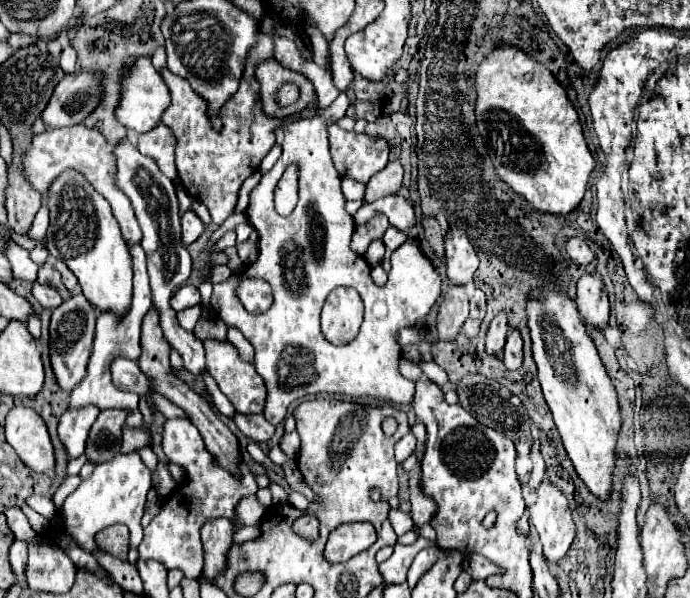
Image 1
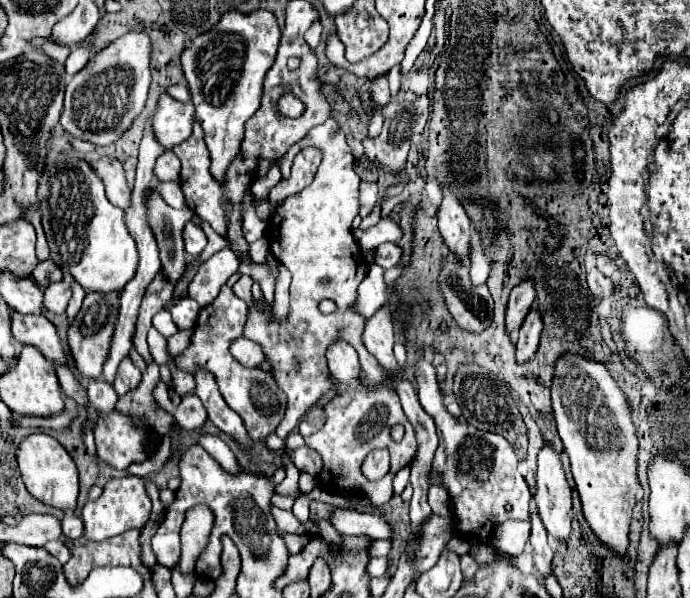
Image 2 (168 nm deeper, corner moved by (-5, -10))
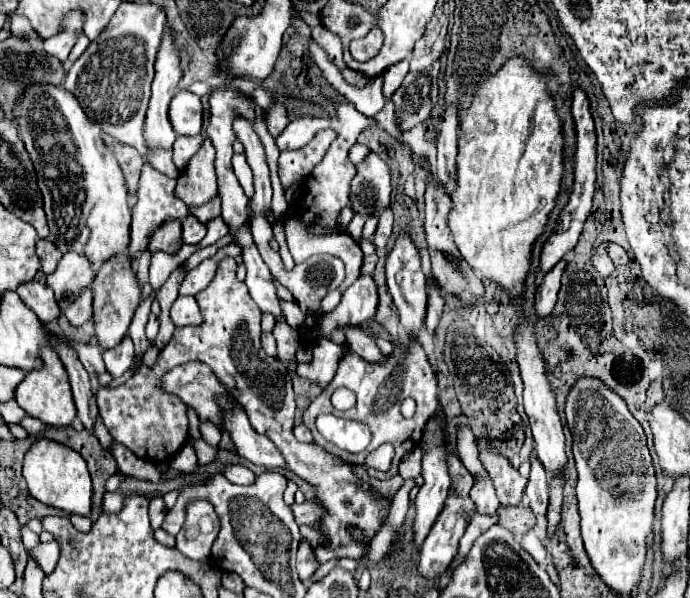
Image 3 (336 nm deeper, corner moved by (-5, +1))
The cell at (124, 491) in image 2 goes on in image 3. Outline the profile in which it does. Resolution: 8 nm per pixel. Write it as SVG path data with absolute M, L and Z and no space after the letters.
M108 492L104 496L104 512L116 512L124 504L124 496L118 492Z

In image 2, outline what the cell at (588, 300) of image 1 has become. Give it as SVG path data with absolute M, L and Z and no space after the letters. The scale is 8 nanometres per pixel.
M592 269L592 271L588 273L588 287L590 287L592 295L598 297L598 299L602 299L602 297L610 297L610 295L614 293L614 285L612 285L612 281L610 281L608 277L604 277L598 269Z

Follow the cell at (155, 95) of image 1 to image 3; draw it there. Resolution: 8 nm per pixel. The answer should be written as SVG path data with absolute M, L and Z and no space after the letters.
M178 92L170 104L170 122L178 136L196 136L202 130L204 106L200 96L192 92Z

